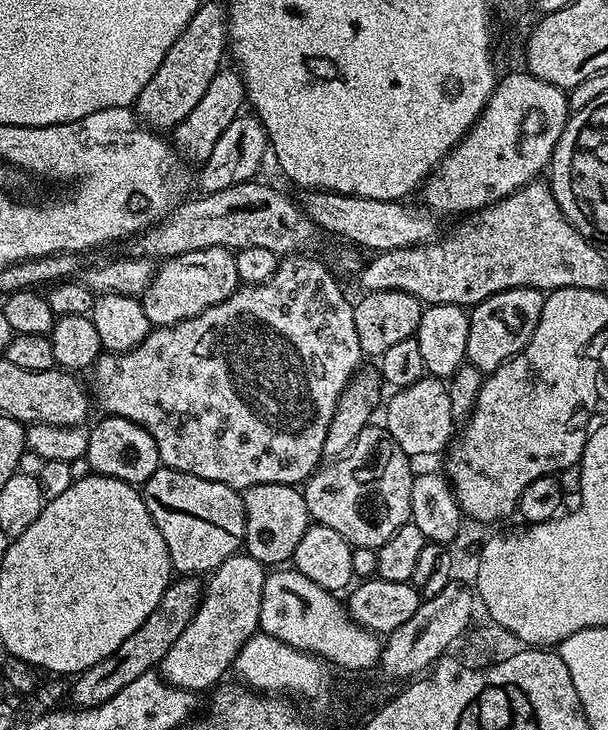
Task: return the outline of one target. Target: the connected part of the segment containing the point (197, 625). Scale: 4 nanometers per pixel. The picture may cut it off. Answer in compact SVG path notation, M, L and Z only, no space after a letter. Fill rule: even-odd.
M237 554L226 558L226 562L222 562L222 566L218 566L216 571L207 577L208 588L206 584L206 591L196 605L194 618L190 618L190 626L186 626L186 630L182 630L182 638L178 638L178 642L174 642L174 646L170 646L166 658L162 658L162 662L158 666L159 675L176 688L186 688L197 694L203 693L203 688L215 689L227 677L224 676L227 672L229 675L242 646L246 646L250 637L257 635L260 627L262 586L265 575L265 565L260 564L252 556Z

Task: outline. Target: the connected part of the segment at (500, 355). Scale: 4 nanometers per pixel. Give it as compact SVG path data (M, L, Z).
M511 288L475 305L468 317L467 363L473 364L480 372L491 374L495 368L524 351L538 326L545 299L545 293L538 288Z

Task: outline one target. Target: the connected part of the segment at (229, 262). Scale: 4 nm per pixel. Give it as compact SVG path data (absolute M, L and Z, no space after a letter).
M210 246L190 250L181 256L169 256L164 264L155 269L149 279L148 288L142 293L142 303L149 325L168 328L202 314L210 306L230 298L230 294L241 287L236 265L236 252L222 246Z

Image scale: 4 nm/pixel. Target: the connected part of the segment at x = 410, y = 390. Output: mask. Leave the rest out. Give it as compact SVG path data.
M425 375L423 380L416 380L413 384L393 391L391 395L389 400L387 397L386 407L383 409L384 424L388 427L391 442L402 446L402 450L410 458L443 453L454 439L454 417L447 383L443 379Z

